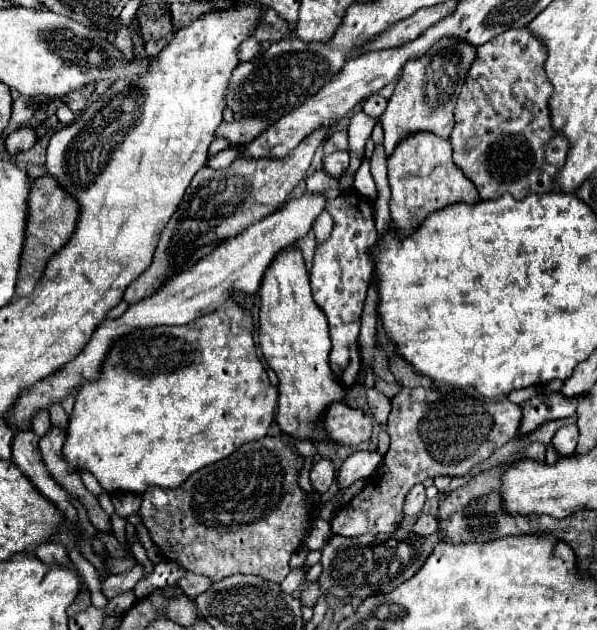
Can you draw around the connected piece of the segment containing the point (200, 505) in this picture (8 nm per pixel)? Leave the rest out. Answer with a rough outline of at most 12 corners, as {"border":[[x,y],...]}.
{"border":[[280,436],[200,468],[140,516],[212,582],[280,584],[310,530]]}

